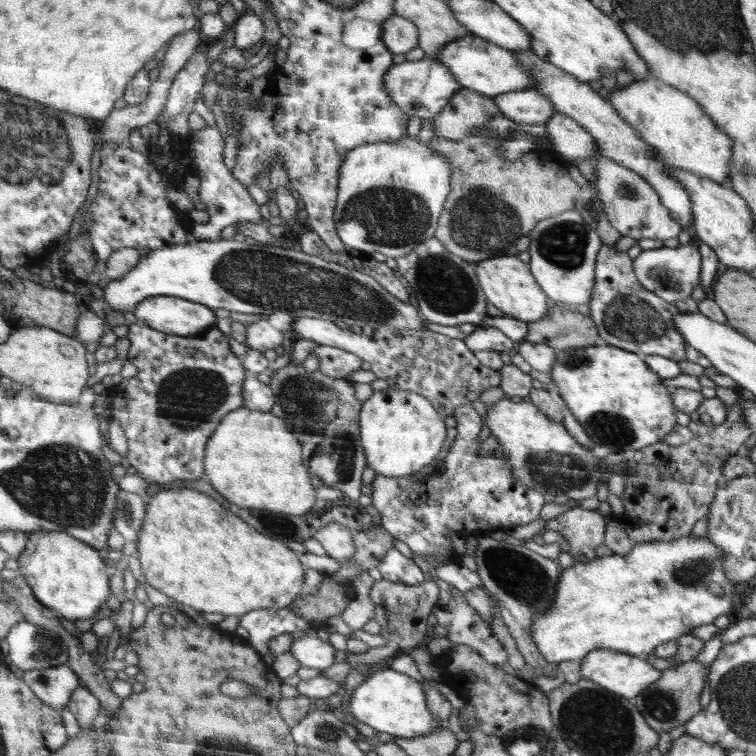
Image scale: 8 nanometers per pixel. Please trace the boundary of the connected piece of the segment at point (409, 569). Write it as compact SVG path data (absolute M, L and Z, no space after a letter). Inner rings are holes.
M394 548L385 554L385 558L377 568L382 579L392 583L415 586L421 585L426 580L422 570L414 564L413 560L406 558Z

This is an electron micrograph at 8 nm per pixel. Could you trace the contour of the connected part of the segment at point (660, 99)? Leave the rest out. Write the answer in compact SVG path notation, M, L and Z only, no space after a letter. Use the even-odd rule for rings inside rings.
M655 77L634 82L624 89L617 86L610 96L609 103L626 122L641 133L646 142L654 146L664 164L727 184L732 171L730 164L733 161L733 145L736 143L706 114L704 107L696 99Z

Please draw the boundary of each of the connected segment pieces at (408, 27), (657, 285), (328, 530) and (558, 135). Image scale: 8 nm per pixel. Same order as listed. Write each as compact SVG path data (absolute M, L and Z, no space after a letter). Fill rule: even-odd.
M395 14L385 22L384 40L393 54L404 55L420 46L420 32L414 22Z
M689 244L679 245L675 248L660 247L642 251L634 259L634 270L637 271L637 278L641 281L646 290L651 290L655 295L660 296L665 302L682 302L691 297L692 290L701 282L702 255L700 247Z
M333 523L321 529L313 535L326 553L338 562L349 560L355 553L353 544L353 535L356 531L352 531L346 526L339 523Z
M557 112L544 125L554 150L564 159L572 163L589 159L594 161L596 139L576 120Z

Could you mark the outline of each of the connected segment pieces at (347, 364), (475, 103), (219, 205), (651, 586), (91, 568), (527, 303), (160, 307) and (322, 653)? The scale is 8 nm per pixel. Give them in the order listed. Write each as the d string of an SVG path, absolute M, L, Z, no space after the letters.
M318 344L311 350L310 355L316 355L320 361L317 370L336 379L346 379L352 383L352 386L354 386L352 372L360 369L361 363L364 363L364 360L357 354L336 346Z
M463 88L433 119L434 136L462 140L472 135L472 128L488 125L494 116L500 116L495 98Z
M206 126L200 130L191 130L189 135L192 149L193 163L196 174L200 177L199 196L205 203L209 214L208 222L205 224L195 223L194 236L198 240L220 240L222 230L236 222L250 221L252 223L265 224L266 218L260 214L259 204L252 200L248 193L248 187L236 180L231 175L226 163L224 163L224 137L217 126Z
M693 536L682 537L679 540L672 540L671 542L642 542L635 544L634 548L629 554L624 556L613 554L609 557L600 557L597 560L586 563L575 563L571 568L562 570L561 578L556 587L554 594L554 604L538 618L534 618L532 624L533 638L536 642L536 647L546 662L557 664L563 660L582 660L588 654L596 649L616 650L630 654L650 655L655 649L666 642L676 641L681 636L690 635L698 626L709 625L718 618L721 614L726 614L740 598L746 590L746 586L742 584L735 584L729 580L728 572L725 570L725 554L717 546L713 544L708 536L700 536L693 538Z
M43 531L42 533L33 533L30 535L29 546L24 550L22 557L18 559L21 574L30 584L29 590L33 591L35 596L42 601L48 608L56 611L61 617L71 621L92 620L96 618L104 604L113 603L108 601L112 598L112 572L111 568L106 566L107 558L105 553L96 550L89 543L78 541L73 535L64 532Z
M518 255L490 258L477 263L478 278L481 279L482 290L490 304L502 310L506 317L514 317L522 322L536 322L544 318L548 310L548 298L534 278L532 268L528 268Z
M153 297L142 302L133 314L138 322L144 323L149 327L154 327L166 334L174 334L181 336L196 336L196 332L210 328L216 324L216 314L214 309L208 306L203 306L198 302L191 302L189 299L177 297Z
M314 633L305 634L288 650L292 652L300 666L319 668L324 670L334 664L334 656L337 654L334 646L316 637Z

